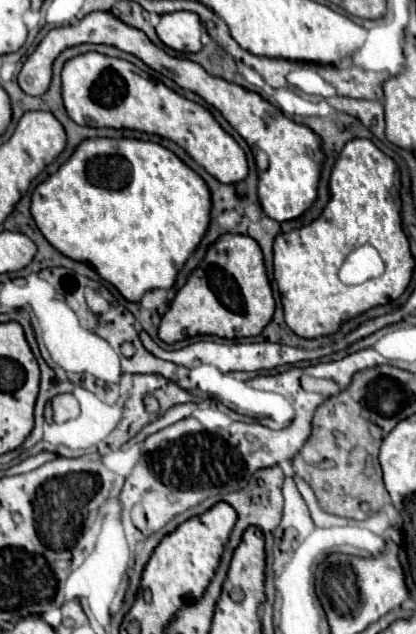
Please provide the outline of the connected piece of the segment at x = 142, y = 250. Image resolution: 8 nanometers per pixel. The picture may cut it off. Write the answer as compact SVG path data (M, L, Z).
M85 139L75 153L71 155L71 159L61 165L47 181L43 181L35 191L33 191L33 199L31 199L31 215L37 223L37 227L41 229L41 233L45 235L45 239L63 255L67 255L69 259L81 261L91 265L105 281L109 281L127 301L141 301L141 297L147 291L153 289L171 289L177 281L177 275L181 271L181 267L187 263L187 259L197 251L199 243L203 241L207 229L209 229L209 221L211 221L211 209L213 209L213 199L211 199L211 189L209 185L191 169L187 167L173 151L151 143L151 141L139 141L139 139Z

